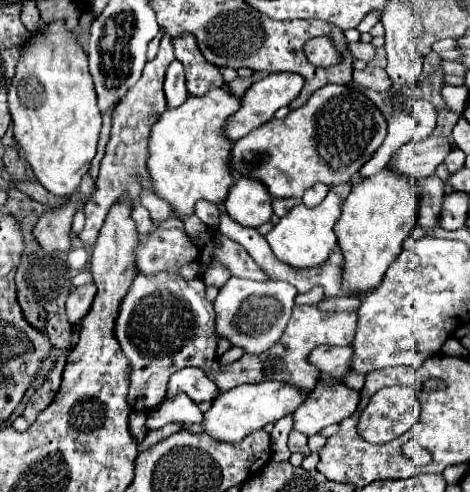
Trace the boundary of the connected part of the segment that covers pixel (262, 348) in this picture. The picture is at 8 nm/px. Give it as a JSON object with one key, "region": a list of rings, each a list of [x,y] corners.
{"region":[[[232,276],[220,288],[218,298],[214,300],[218,336],[228,338],[232,346],[242,348],[246,354],[258,356],[266,352],[282,336],[292,316],[296,294],[298,294],[296,288],[292,288],[288,282],[276,282],[276,280],[256,282],[256,280],[244,280],[244,278]]]}

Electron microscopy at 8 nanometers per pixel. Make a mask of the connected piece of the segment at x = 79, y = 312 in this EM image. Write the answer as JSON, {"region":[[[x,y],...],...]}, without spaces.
{"region":[[[80,286],[66,300],[66,316],[72,326],[78,326],[84,314],[88,314],[92,306],[92,298],[96,296],[96,286]]]}

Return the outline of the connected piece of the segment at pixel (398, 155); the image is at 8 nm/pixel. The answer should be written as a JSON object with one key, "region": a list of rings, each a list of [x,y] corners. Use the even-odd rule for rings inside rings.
{"region":[[[428,136],[426,140],[408,142],[400,150],[396,150],[388,166],[416,180],[428,178],[444,162],[444,158],[448,156],[448,150],[452,150],[452,144],[448,144],[446,138]]]}

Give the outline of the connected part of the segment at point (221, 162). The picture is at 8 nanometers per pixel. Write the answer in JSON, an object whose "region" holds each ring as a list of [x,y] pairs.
{"region":[[[226,84],[220,90],[210,90],[200,98],[188,98],[178,108],[166,110],[154,124],[150,134],[148,168],[154,182],[154,192],[170,202],[178,214],[194,214],[194,202],[200,198],[224,202],[234,178],[228,158],[232,142],[224,134],[224,124],[234,110],[240,110],[242,96],[236,96]]]}

